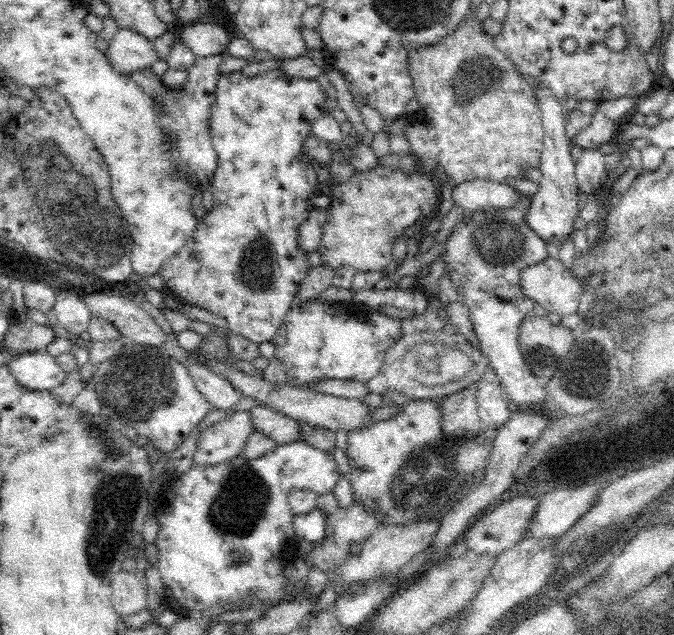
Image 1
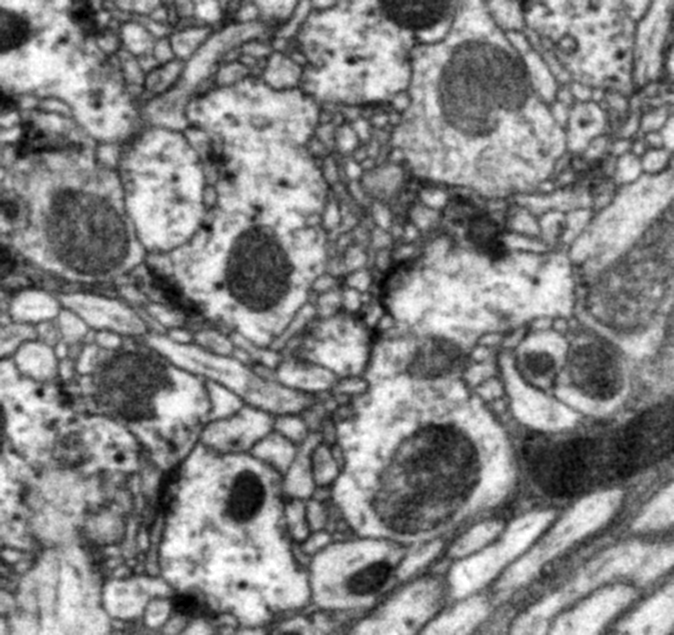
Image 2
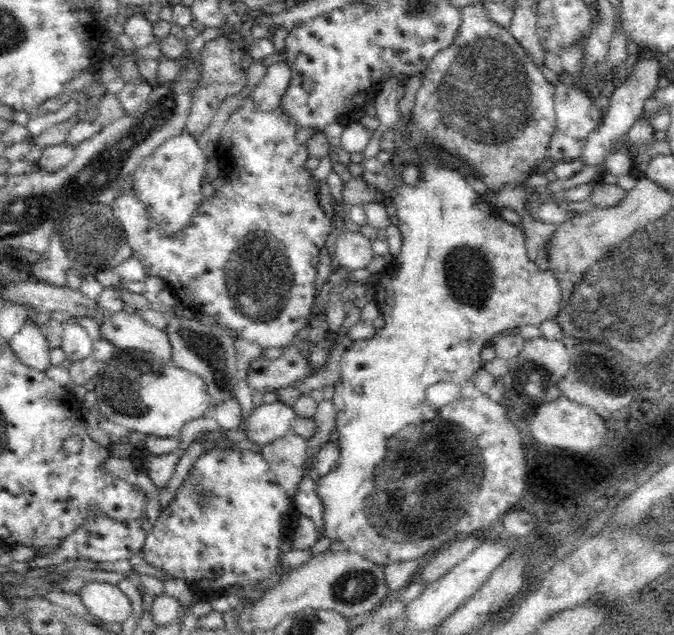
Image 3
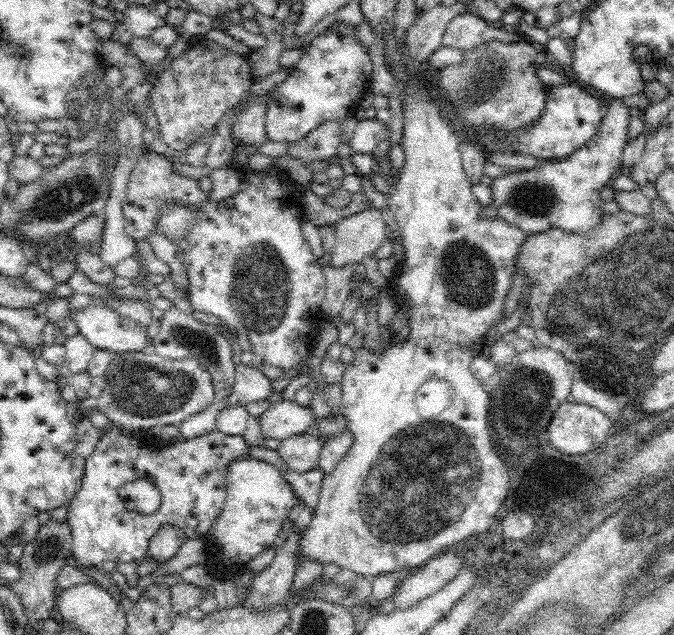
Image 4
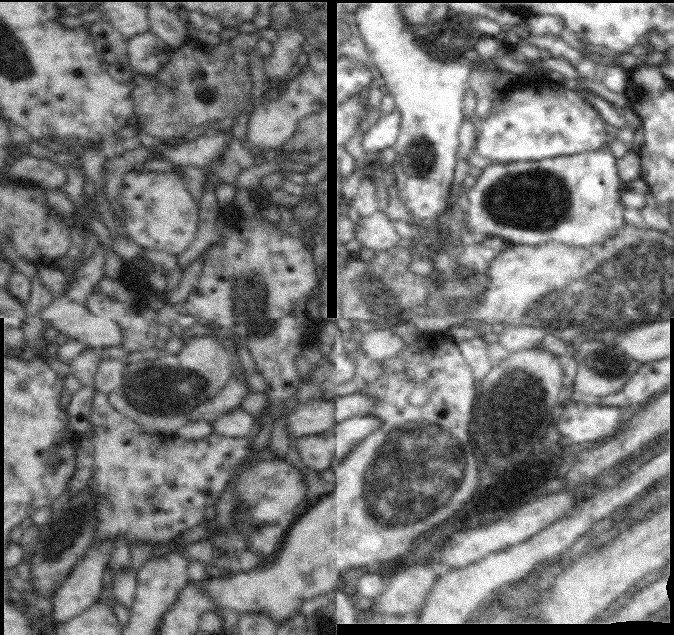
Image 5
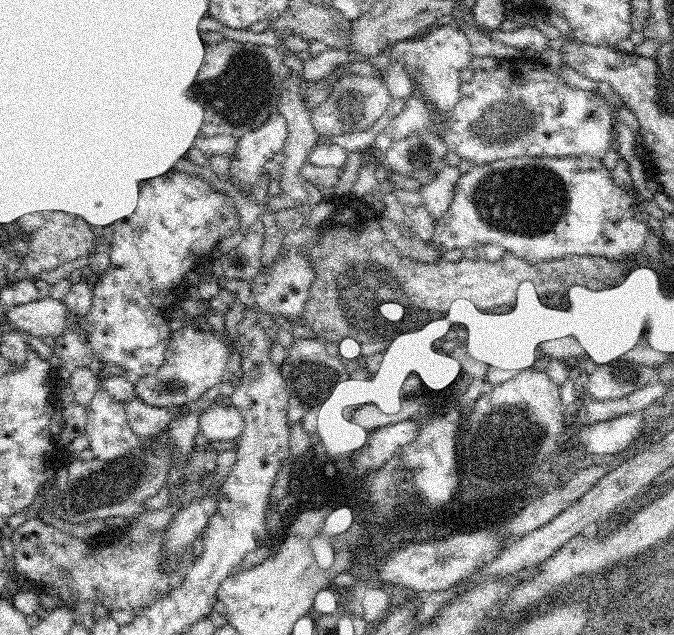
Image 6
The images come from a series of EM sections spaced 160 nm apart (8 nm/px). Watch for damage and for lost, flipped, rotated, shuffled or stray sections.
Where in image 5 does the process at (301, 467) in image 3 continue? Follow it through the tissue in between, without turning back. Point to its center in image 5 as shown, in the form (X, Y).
(317, 451)

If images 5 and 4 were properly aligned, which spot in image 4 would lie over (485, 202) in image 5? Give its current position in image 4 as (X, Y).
(486, 199)

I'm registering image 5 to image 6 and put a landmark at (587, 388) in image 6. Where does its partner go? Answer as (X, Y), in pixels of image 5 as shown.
(583, 377)

